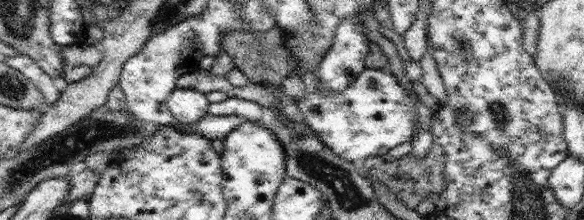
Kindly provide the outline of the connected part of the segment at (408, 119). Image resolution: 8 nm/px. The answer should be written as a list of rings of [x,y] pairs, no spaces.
[[[364,67],[362,73],[346,89],[330,95],[324,95],[318,84],[320,84],[320,77],[316,69],[302,73],[304,99],[296,100],[296,104],[314,135],[341,158],[359,164],[368,157],[386,155],[392,148],[410,141],[414,136],[417,124],[416,100],[408,94],[408,90],[400,84],[390,70]]]

